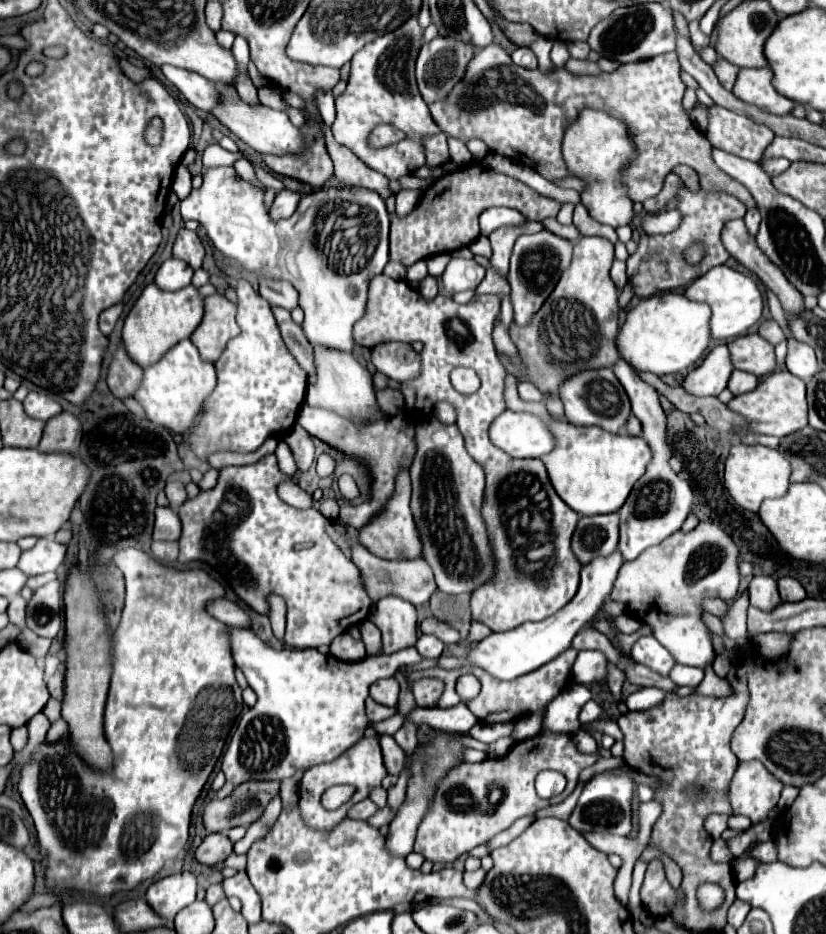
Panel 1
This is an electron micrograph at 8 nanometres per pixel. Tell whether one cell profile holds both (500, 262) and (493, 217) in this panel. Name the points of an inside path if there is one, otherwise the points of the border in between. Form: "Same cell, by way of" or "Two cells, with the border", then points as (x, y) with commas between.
Two cells, with the border (488, 237), (492, 232), (494, 232), (494, 230), (497, 230), (502, 226), (522, 225), (527, 221)

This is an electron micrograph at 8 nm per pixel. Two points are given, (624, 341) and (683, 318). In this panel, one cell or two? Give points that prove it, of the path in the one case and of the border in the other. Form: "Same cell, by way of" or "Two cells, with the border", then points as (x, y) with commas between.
Same cell, by way of (657, 340)

